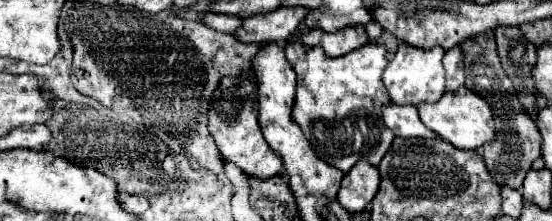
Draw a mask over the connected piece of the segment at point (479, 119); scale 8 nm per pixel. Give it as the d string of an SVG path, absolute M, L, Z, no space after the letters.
M460 86L456 94L446 92L436 104L420 104L418 114L422 122L428 128L432 128L432 132L436 132L442 140L462 150L478 150L496 138L492 110L486 106L486 102L478 94L472 94L472 90L468 90L466 86Z

